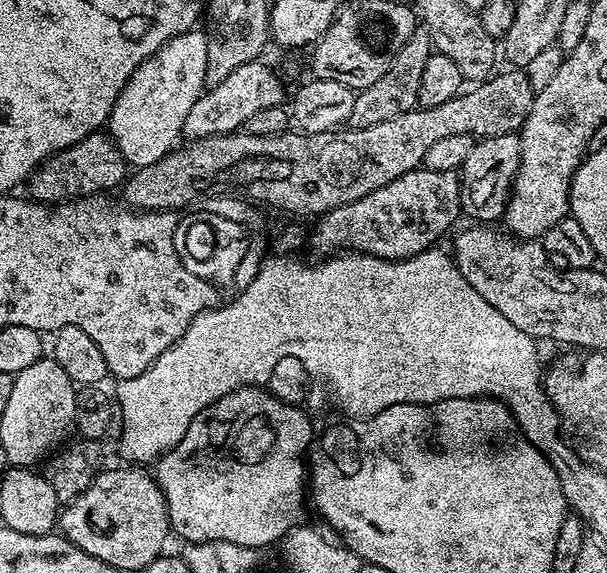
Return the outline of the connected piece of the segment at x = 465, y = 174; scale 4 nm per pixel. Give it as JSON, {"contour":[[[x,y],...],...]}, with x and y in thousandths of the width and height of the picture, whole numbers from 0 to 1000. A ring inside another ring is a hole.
{"contour":[[[848,232],[802,237],[783,250],[778,269],[764,276],[758,295],[761,366],[781,387],[820,387],[832,379],[834,358],[847,333],[847,312],[860,281],[860,248]]]}

